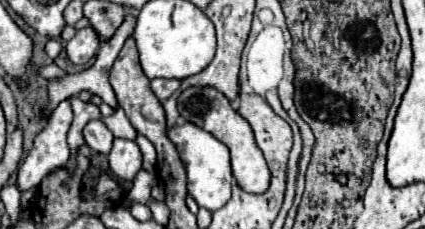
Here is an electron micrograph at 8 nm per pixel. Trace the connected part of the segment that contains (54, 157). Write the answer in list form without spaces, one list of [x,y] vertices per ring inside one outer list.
[[[65,99],[49,117],[47,127],[35,137],[33,149],[21,163],[17,171],[19,191],[35,189],[45,175],[67,165],[71,155],[67,145],[67,131],[71,127],[71,121],[73,121],[71,103]]]

